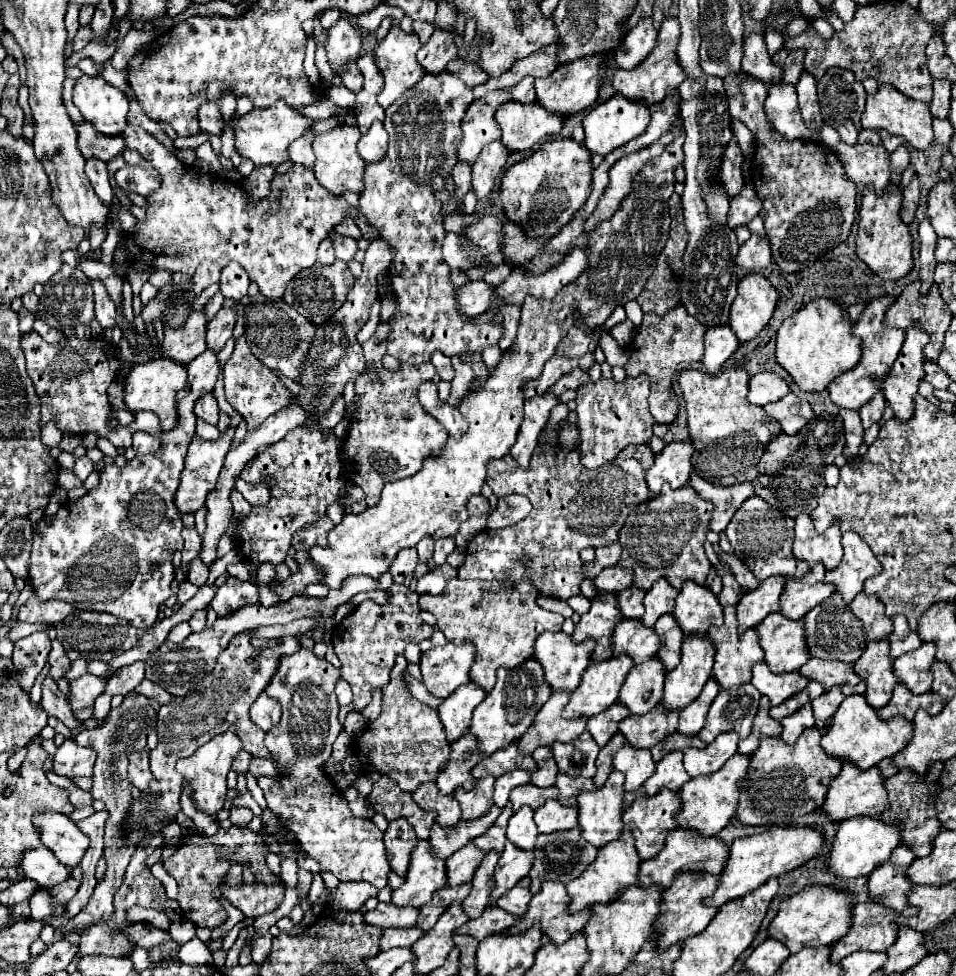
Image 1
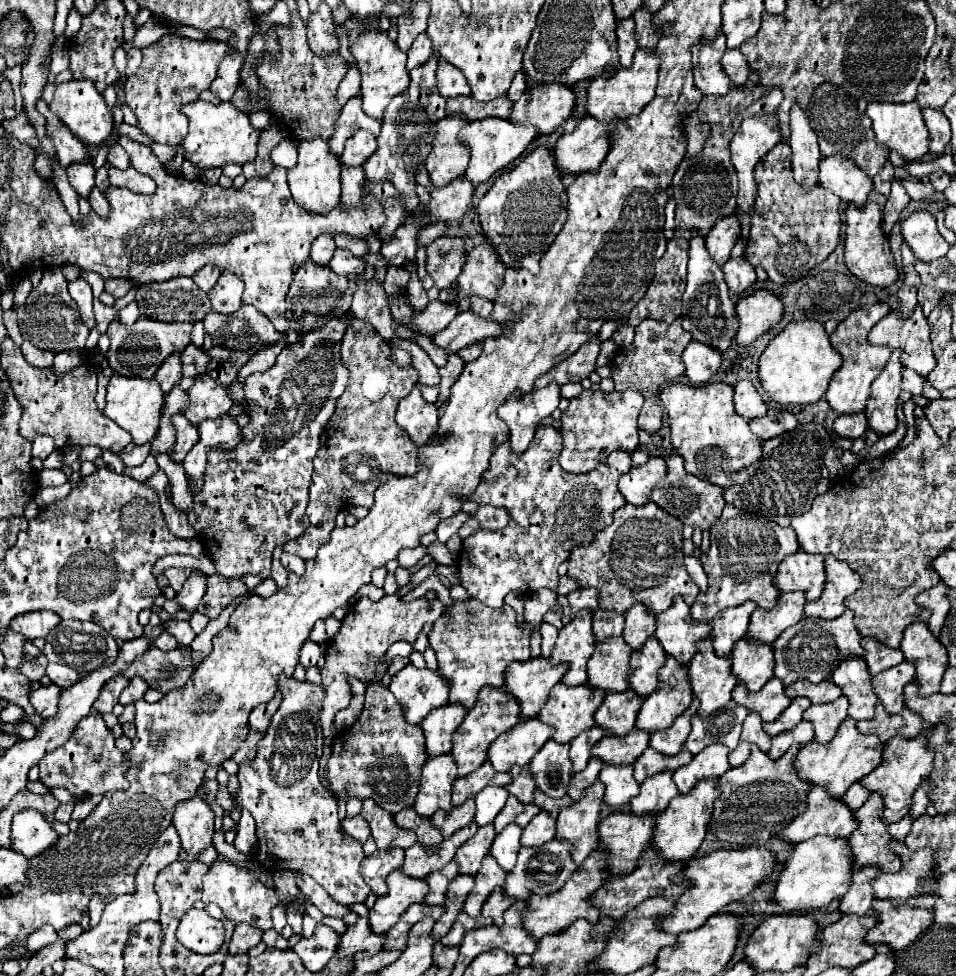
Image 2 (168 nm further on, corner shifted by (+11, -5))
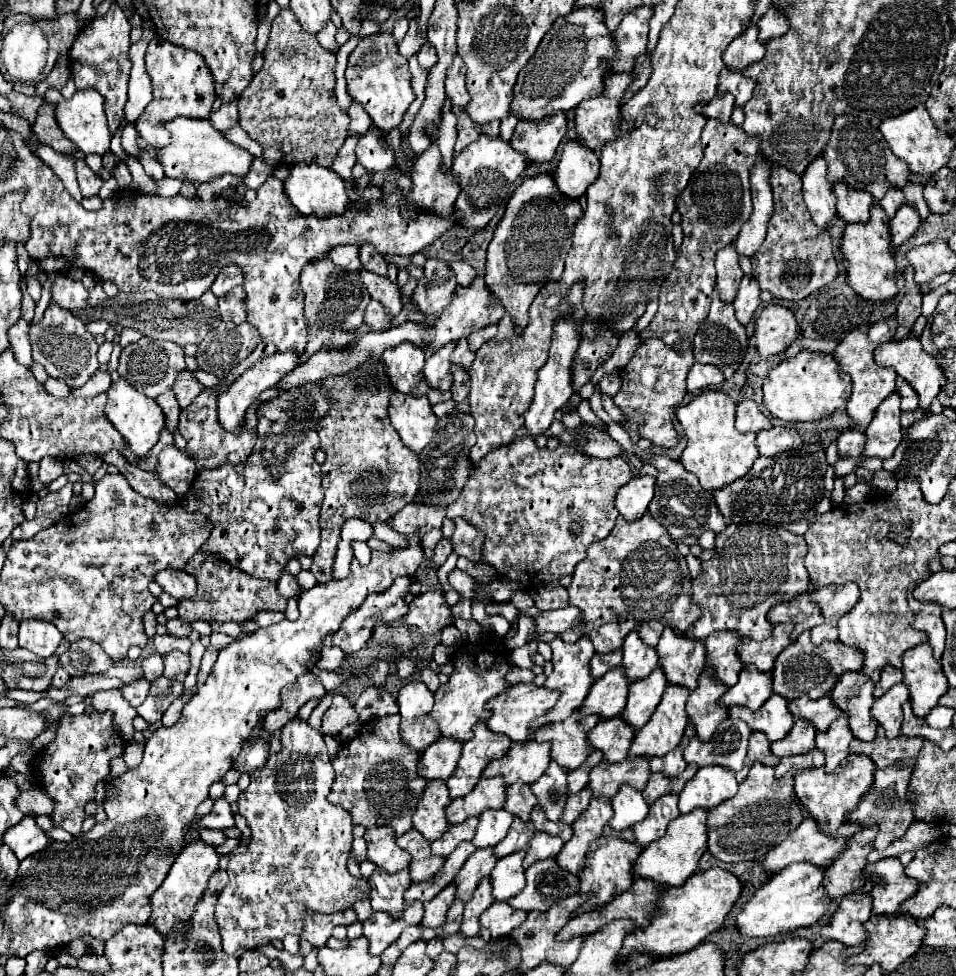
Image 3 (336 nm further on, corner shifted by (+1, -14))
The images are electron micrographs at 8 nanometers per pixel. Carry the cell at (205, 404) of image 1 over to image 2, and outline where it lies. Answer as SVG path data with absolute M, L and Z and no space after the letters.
M176 415L172 419L174 427L176 427L176 445L170 453L172 461L182 461L186 457L186 453L196 445L198 441L198 427L192 427L192 423L188 423L188 419L184 419L184 415Z

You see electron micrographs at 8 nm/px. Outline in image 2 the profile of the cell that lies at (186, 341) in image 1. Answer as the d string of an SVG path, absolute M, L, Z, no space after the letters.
M180 353L170 355L170 357L160 365L160 369L158 369L156 375L154 375L154 379L160 383L160 387L162 387L164 393L168 393L168 391L172 389L172 385L182 379L182 361L180 361L180 357L182 357Z

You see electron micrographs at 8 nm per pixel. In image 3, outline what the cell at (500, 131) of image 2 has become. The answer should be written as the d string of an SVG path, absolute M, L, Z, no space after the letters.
M482 134L474 144L466 146L460 154L456 154L452 164L452 176L460 184L460 194L454 202L452 214L458 216L458 224L474 234L482 232L498 212L500 204L508 198L508 186L524 172L526 164L526 158L520 152L514 152L514 148L500 136L490 138Z

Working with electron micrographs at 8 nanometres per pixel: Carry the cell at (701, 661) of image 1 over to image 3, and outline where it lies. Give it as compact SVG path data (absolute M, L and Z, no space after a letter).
M678 686L666 688L652 718L646 722L642 730L634 732L628 756L642 756L642 758L666 756L680 744L684 728L688 724L688 716L684 710L688 694L690 692L686 688Z

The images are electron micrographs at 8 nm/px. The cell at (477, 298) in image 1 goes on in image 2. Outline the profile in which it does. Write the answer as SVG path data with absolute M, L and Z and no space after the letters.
M430 301L422 313L414 315L412 327L424 335L436 335L458 315L458 303Z

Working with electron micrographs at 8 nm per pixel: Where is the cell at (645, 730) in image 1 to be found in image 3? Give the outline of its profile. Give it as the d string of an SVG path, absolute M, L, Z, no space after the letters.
M626 758L620 764L606 764L602 762L590 772L590 784L594 798L614 798L622 784L630 784L640 792L646 788L650 778L648 758Z

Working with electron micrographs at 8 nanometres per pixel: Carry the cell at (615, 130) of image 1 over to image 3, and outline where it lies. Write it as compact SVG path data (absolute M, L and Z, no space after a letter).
M570 140L564 146L562 158L552 178L564 198L576 200L598 178L598 168L600 162L596 162L596 154L590 148L584 148L580 142Z

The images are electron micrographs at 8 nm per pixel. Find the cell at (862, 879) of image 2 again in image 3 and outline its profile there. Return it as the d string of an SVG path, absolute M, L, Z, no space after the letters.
M862 892L846 894L828 924L820 930L824 942L838 940L846 946L858 946L866 938L864 922L872 914L872 898Z

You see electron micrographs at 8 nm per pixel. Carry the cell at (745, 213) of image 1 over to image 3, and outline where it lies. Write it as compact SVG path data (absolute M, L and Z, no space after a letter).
M730 244L726 248L722 248L716 256L716 290L720 294L720 300L724 304L732 304L734 296L738 294L738 284L742 280L742 270L738 266L738 252L736 248Z

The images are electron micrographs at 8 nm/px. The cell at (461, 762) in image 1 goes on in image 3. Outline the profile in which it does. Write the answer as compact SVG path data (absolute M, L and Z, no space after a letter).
M430 780L412 816L412 826L428 842L438 840L438 836L442 836L450 828L444 814L446 804L450 804L450 796L444 780Z

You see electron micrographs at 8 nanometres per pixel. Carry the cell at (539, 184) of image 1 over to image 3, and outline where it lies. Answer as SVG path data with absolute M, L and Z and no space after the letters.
M540 174L526 178L508 200L504 218L500 220L494 238L488 246L484 282L494 300L510 314L516 334L522 334L528 324L528 308L540 288L550 280L558 280L564 270L564 260L572 244L574 224L582 218L578 200L566 200L558 192L552 176Z

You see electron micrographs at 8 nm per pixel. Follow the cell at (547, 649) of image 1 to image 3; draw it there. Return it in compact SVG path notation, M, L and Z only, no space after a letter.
M536 684L508 686L502 694L498 694L494 700L490 700L486 704L486 708L492 712L486 726L492 728L492 732L496 732L496 734L508 736L512 742L524 742L528 738L528 724L534 718L544 716L556 702L558 702L558 692L546 690L544 686L536 686Z

